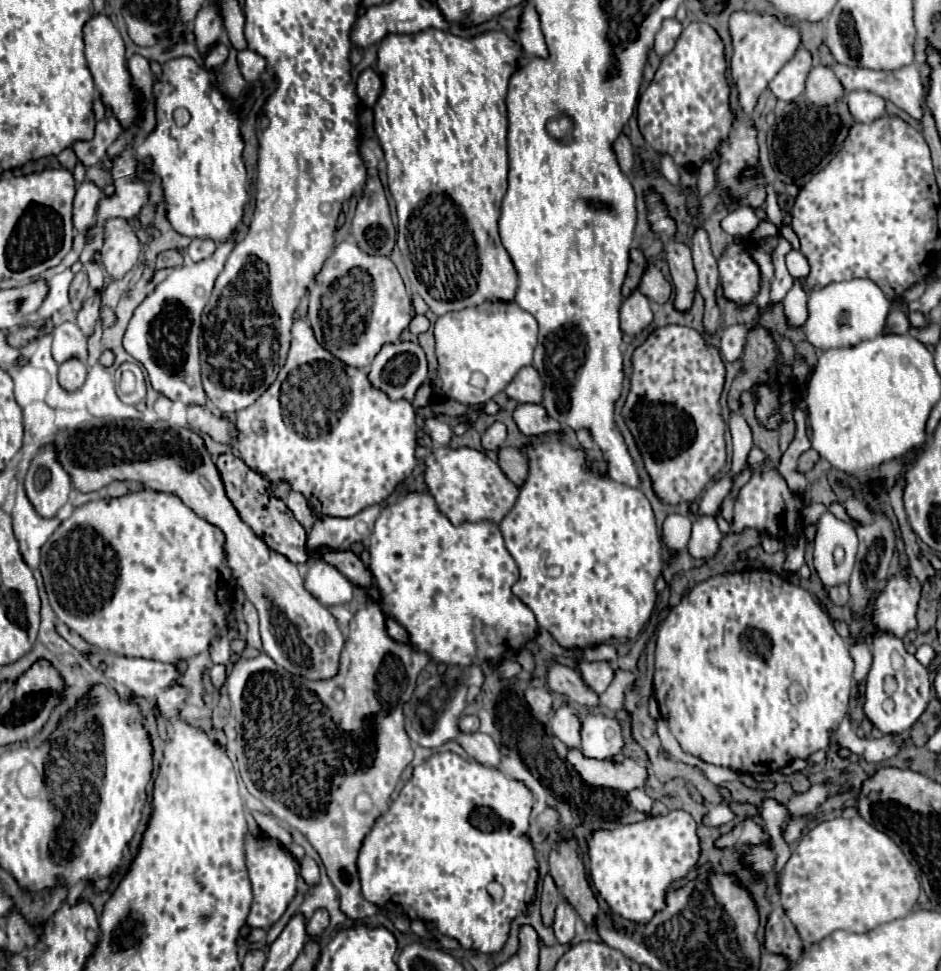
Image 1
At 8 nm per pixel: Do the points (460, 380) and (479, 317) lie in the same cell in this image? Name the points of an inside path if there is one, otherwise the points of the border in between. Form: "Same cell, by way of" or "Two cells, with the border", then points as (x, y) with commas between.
Same cell, by way of (455, 371), (484, 333)

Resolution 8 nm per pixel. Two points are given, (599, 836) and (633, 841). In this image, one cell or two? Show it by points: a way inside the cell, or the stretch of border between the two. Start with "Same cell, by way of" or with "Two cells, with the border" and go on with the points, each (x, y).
Same cell, by way of (616, 846)

